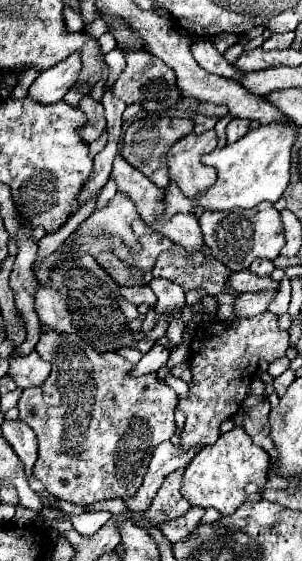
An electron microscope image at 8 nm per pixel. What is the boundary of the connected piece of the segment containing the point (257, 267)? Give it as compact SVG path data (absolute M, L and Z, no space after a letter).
M258 258L258 260L254 260L254 262L250 264L248 270L254 272L254 274L258 274L258 276L270 276L272 270L274 270L274 264L272 264L270 260L262 260L262 258Z

